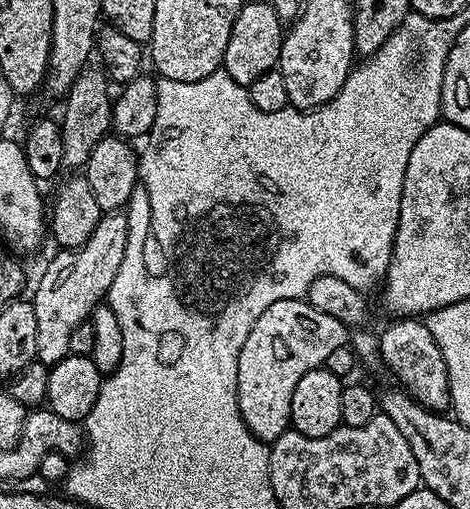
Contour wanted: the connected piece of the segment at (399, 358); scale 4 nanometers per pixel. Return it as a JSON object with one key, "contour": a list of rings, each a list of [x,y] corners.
{"contour":[[[412,317],[391,320],[391,325],[383,333],[377,334],[378,357],[394,372],[399,386],[426,409],[446,411],[451,408],[448,367],[432,331],[428,331],[425,320]]]}

